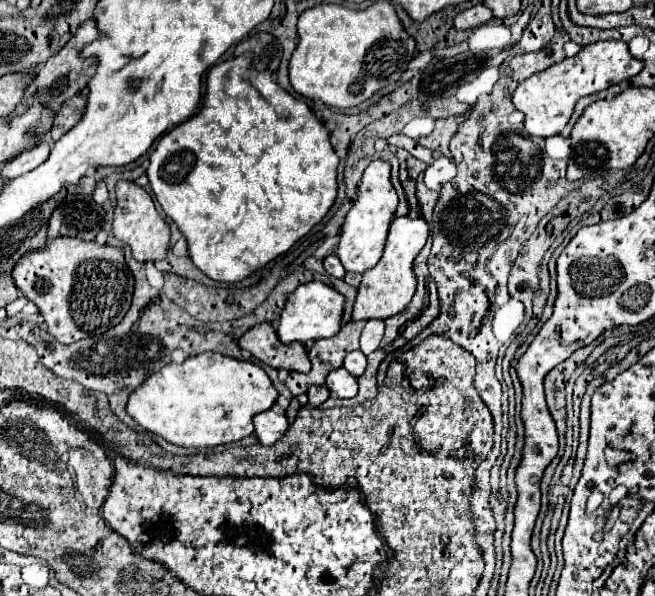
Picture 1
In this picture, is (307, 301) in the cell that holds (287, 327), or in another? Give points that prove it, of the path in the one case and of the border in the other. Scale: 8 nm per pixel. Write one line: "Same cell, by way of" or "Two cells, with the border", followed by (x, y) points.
Same cell, by way of (301, 313)

